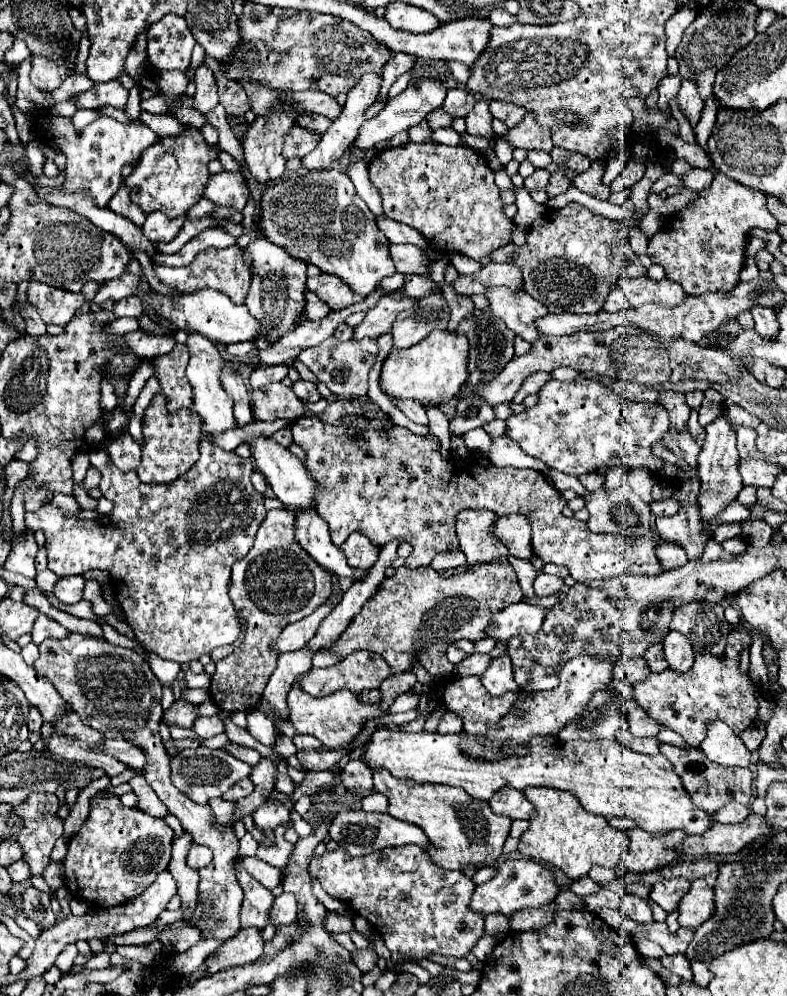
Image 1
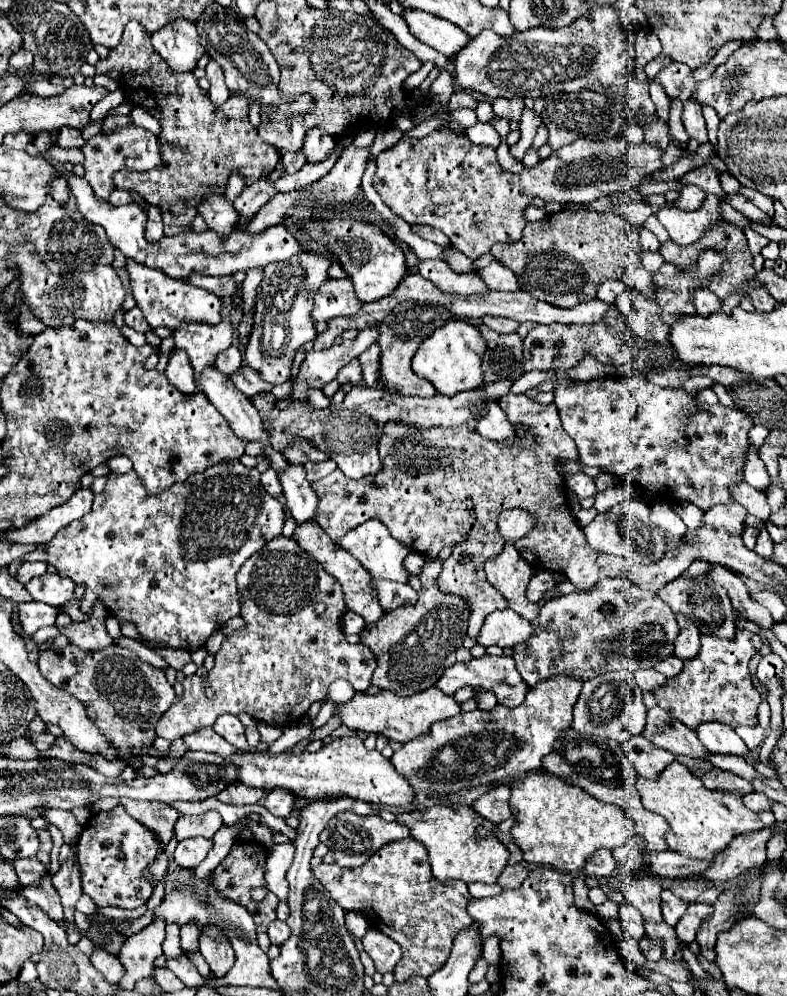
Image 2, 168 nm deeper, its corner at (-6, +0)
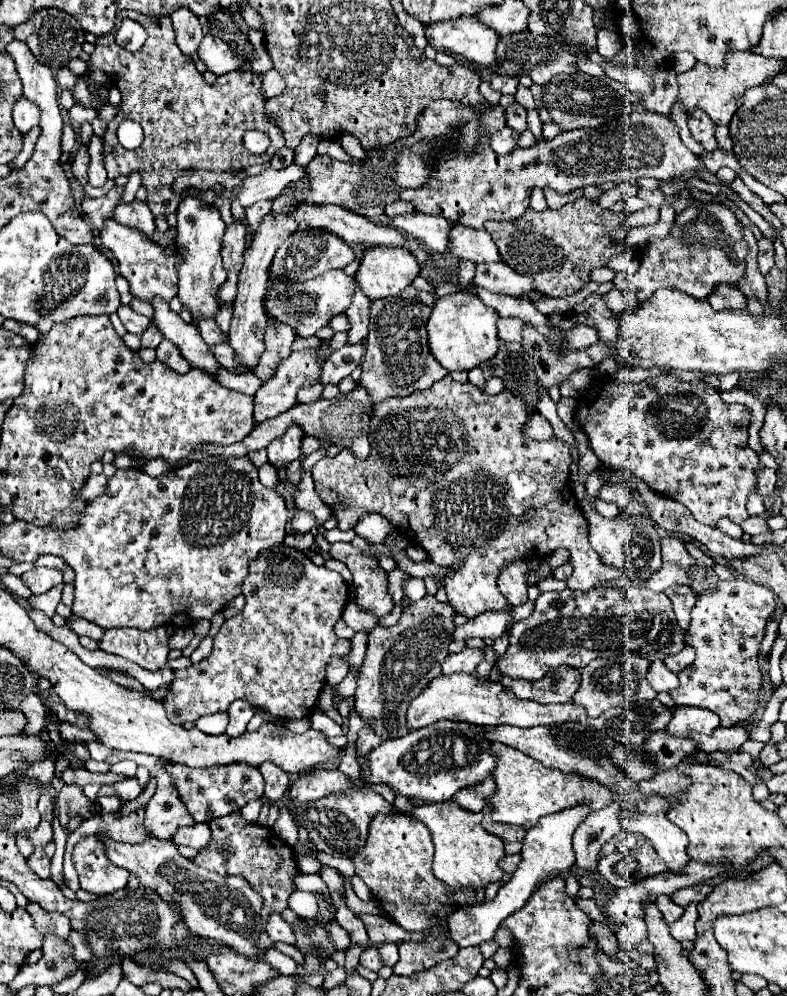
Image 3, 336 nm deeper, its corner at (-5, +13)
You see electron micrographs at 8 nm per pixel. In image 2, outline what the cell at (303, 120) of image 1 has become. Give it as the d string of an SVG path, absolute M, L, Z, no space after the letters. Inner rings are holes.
M320 129L308 131L308 137L304 141L304 155L308 163L320 163L328 157L328 153L336 147L336 141L328 137L326 133L320 133Z

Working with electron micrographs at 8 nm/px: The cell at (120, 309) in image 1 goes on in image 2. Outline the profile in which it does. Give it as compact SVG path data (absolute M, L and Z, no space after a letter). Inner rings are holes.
M136 307L124 313L124 323L126 323L130 329L136 329L136 331L140 331L140 333L150 331L150 325L144 321L142 313L140 313Z

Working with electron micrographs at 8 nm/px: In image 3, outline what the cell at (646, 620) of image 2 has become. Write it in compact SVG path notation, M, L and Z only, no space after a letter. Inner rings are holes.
M565 588L563 592L543 592L535 600L535 610L529 618L513 624L509 632L509 648L499 660L499 670L503 676L541 680L551 668L569 666L585 668L595 658L621 658L621 656L643 656L647 660L667 658L685 648L685 632L675 620L671 610L671 600L665 594L655 594L643 588L593 588L587 592L575 592Z

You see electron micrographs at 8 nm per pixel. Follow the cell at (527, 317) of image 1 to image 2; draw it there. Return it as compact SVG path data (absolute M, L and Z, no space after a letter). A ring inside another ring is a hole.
M490 261L486 267L482 267L478 271L478 275L486 281L486 285L490 289L496 289L496 291L520 291L516 275L498 261Z

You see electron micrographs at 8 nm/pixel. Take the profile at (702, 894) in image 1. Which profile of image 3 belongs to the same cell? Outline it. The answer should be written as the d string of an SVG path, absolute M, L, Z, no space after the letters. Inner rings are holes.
M687 904L683 916L669 926L673 938L679 940L679 942L687 942L687 940L693 942L695 936L697 936L695 920L697 920L697 904Z

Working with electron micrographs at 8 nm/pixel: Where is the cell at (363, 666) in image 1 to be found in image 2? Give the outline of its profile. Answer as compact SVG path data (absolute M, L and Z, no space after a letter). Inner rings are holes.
M284 535L276 537L274 541L268 541L264 549L254 553L238 571L238 595L240 595L240 617L246 621L246 627L236 629L230 633L222 647L216 653L216 665L208 671L208 675L202 679L198 675L190 675L182 681L184 695L172 707L158 719L156 723L156 735L168 741L174 741L178 737L184 737L188 733L194 733L202 727L214 725L214 721L224 715L240 715L248 713L258 723L264 725L278 725L278 727L290 727L302 721L302 717L308 713L310 705L314 701L322 701L328 695L328 687L336 679L346 679L352 683L352 687L362 693L370 687L370 677L376 669L376 659L372 651L364 643L350 645L344 641L344 633L338 625L340 615L344 611L344 593L342 585L330 577L322 565L308 557L296 545L296 541ZM326 603L326 613L316 615L314 605ZM204 689L212 689L214 697L206 697Z

